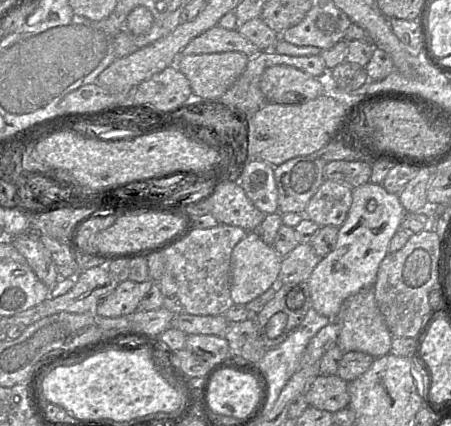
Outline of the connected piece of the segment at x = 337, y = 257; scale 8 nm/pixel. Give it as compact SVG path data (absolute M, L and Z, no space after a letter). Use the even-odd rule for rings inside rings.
M369 181L352 189L352 204L346 220L339 227L335 247L320 260L307 280L311 306L317 313L335 321L347 298L373 288L379 266L388 254L388 245L400 229L404 214L398 194L387 192L382 184ZM369 200L375 200L377 204L373 212L366 209Z

